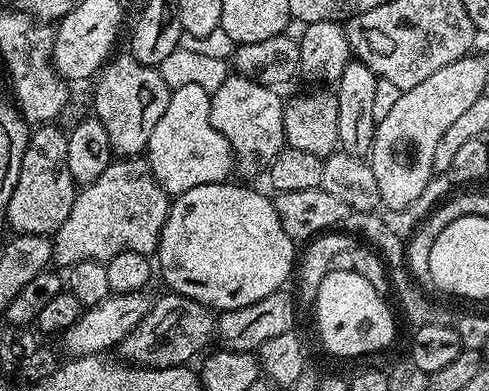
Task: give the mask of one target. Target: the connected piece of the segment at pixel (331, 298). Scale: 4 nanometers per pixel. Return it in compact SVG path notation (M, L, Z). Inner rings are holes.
M332 268L318 288L314 304L321 343L336 357L360 357L386 348L396 337L396 321L384 300L385 294L374 291L374 286L362 275Z

